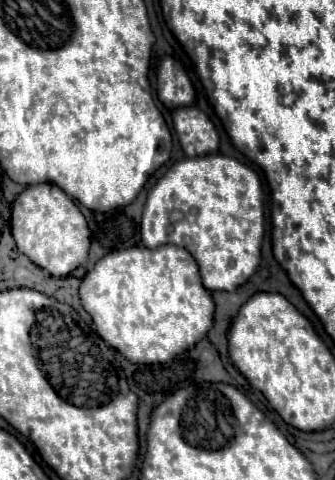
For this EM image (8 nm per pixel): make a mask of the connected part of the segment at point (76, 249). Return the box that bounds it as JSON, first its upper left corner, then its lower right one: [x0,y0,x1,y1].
[11,183,89,277]

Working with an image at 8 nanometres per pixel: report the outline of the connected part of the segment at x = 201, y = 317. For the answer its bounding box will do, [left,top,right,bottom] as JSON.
[79,245,213,365]

